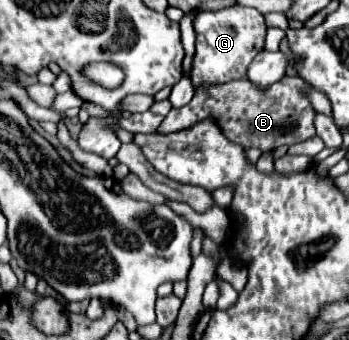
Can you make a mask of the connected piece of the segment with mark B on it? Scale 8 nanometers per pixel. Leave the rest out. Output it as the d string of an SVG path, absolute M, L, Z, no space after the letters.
M283 76L279 82L267 86L267 90L259 90L259 86L255 86L251 80L233 80L223 86L203 86L199 90L195 90L195 96L189 104L181 106L181 108L173 108L165 116L165 120L157 132L171 134L177 130L185 130L191 124L197 124L205 118L215 118L215 122L219 122L219 128L223 130L223 134L227 134L227 138L231 138L231 142L243 146L245 150L259 148L261 152L269 152L279 146L291 146L297 142L305 142L315 136L313 120L317 114L305 94L305 88L311 88L311 86L307 86L307 82L303 82L303 78L299 78L299 76Z

